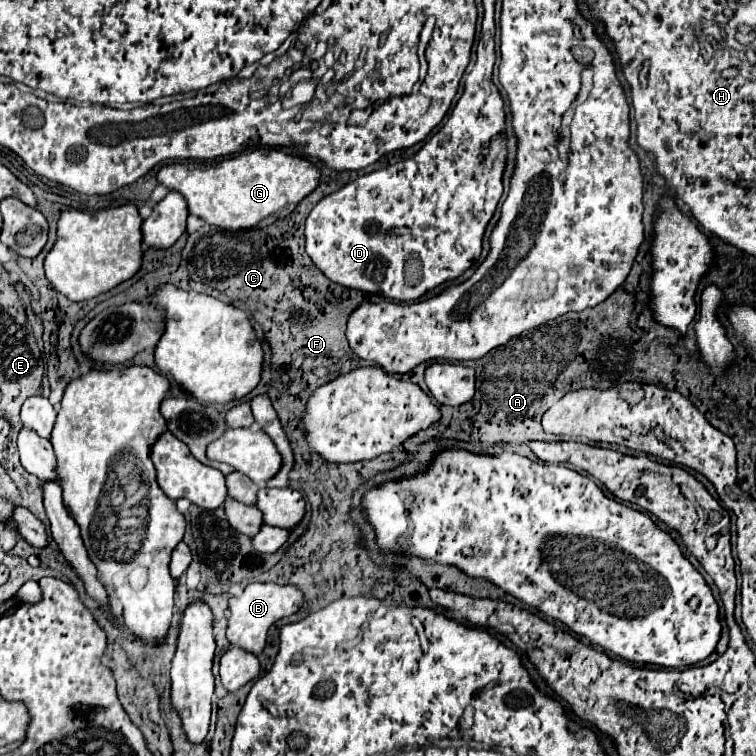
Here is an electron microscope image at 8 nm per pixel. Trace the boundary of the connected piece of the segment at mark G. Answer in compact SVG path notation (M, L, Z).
M264 147L254 149L250 153L230 157L230 159L224 159L224 161L218 161L218 163L172 163L172 165L164 165L156 175L158 183L184 195L184 199L188 201L190 213L198 215L208 225L216 225L216 227L222 227L228 231L254 229L254 227L266 225L274 219L288 217L296 209L296 205L320 185L320 177L322 177L320 169L312 161L308 161L306 157L296 157L296 155L288 155L284 151L278 151L278 149L264 149Z

